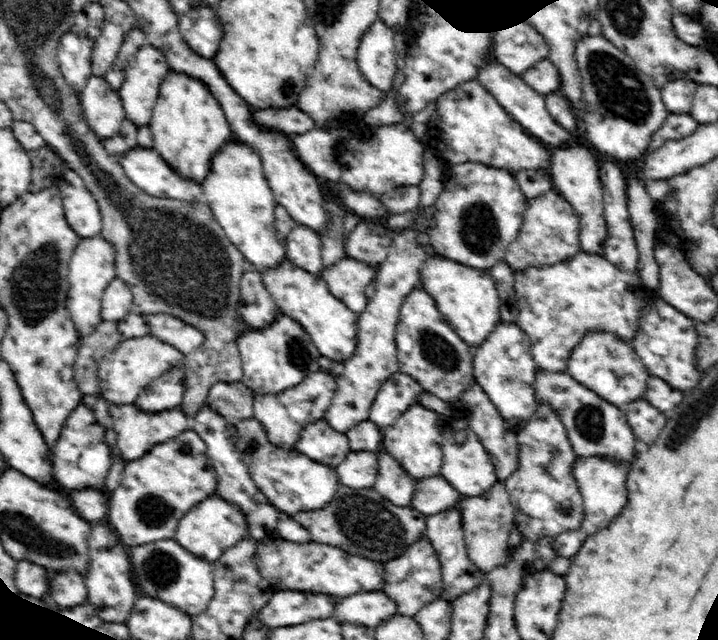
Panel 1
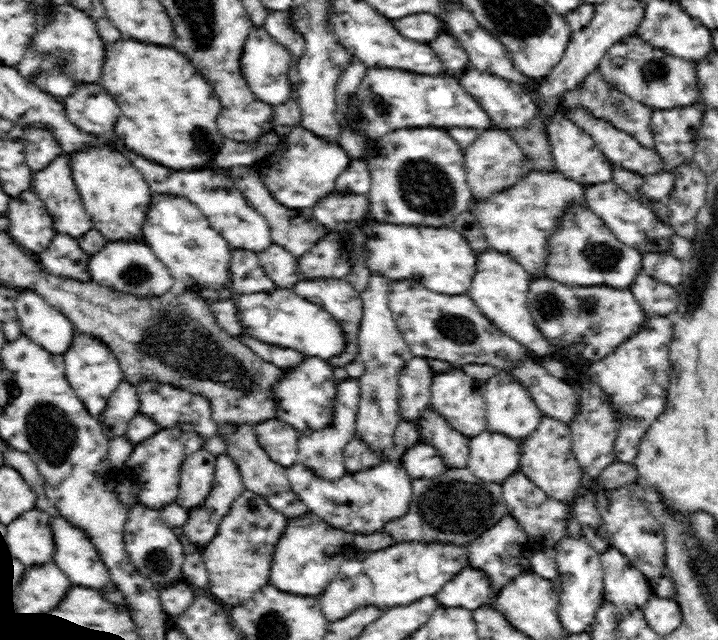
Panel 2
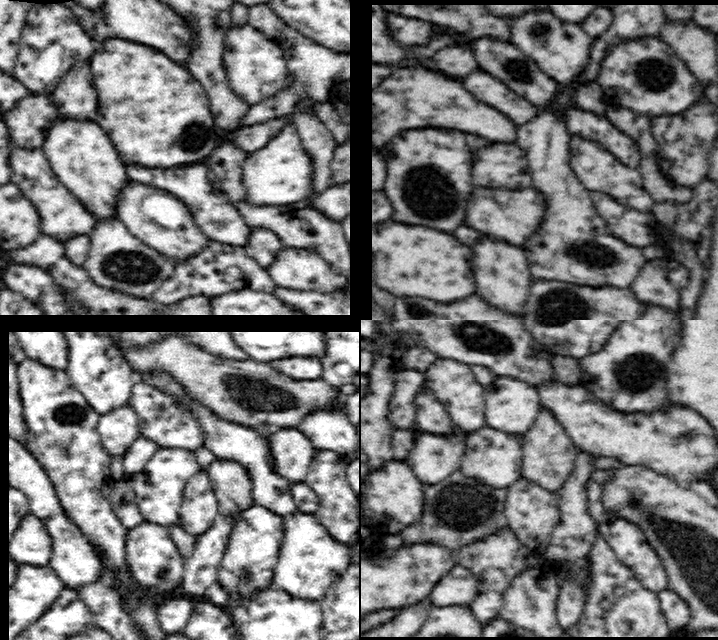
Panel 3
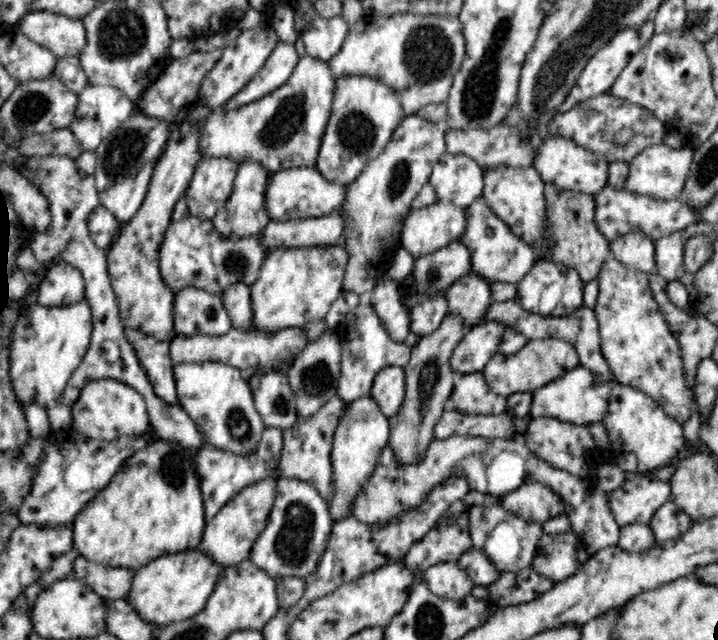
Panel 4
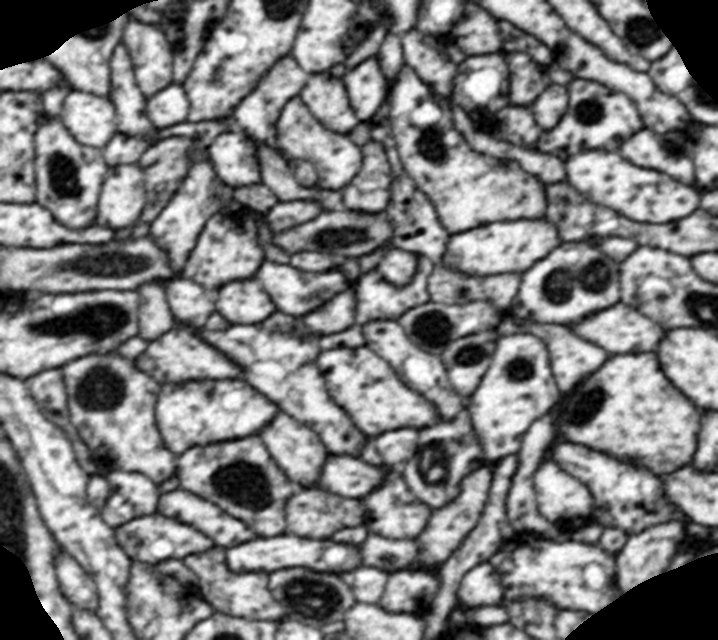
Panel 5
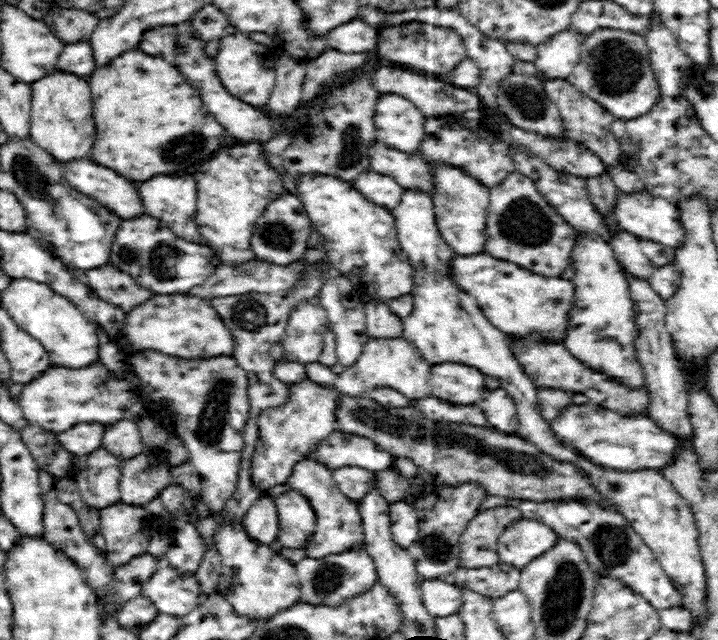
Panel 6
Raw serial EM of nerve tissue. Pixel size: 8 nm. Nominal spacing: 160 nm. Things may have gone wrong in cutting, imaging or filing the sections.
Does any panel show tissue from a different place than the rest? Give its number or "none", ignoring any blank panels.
none

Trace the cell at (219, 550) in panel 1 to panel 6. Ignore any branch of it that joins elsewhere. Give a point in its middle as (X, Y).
(297, 519)

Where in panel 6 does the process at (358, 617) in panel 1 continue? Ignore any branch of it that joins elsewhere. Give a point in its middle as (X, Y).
(442, 598)

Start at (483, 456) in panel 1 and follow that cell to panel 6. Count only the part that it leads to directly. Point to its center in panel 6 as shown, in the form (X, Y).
(499, 407)

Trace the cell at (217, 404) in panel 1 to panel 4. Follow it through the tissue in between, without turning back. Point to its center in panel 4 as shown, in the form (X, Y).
(472, 394)

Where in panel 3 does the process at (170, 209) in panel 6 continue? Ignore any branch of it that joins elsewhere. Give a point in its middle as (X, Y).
(199, 187)

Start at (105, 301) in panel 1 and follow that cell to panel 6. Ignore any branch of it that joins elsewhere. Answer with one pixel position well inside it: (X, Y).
(84, 439)

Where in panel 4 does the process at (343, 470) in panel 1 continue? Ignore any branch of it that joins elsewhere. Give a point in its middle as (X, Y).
(499, 255)

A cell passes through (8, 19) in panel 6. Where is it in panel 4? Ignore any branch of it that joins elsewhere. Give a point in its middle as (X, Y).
(66, 610)

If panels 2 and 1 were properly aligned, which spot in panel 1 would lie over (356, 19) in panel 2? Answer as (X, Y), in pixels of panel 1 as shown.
(475, 42)

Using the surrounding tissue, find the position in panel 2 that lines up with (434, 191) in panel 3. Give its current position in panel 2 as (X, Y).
(422, 187)

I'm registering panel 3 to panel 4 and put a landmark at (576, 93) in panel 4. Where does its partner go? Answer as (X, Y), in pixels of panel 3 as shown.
(600, 521)

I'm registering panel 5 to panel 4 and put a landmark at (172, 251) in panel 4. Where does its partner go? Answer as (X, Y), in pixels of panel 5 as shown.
(388, 517)

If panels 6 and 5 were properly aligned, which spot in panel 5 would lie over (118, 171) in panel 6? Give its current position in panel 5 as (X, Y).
(641, 351)

